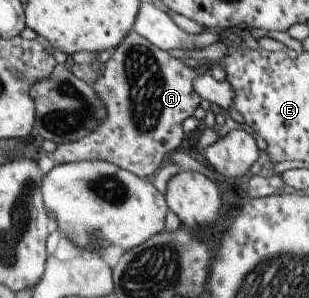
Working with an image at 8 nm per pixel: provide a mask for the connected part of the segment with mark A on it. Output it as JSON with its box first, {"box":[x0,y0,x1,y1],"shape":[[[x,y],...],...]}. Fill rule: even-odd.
{"box":[51,31,201,180],"shape":[[[133,31],[128,32],[126,37],[120,40],[112,56],[102,65],[100,78],[89,84],[104,106],[104,120],[96,120],[98,126],[84,138],[79,138],[76,142],[58,144],[51,157],[54,164],[98,160],[114,164],[142,180],[155,175],[182,143],[182,121],[190,117],[200,104],[201,99],[192,90],[192,80],[197,76],[193,70],[194,66],[191,61],[172,58],[168,52],[156,48]]]}

